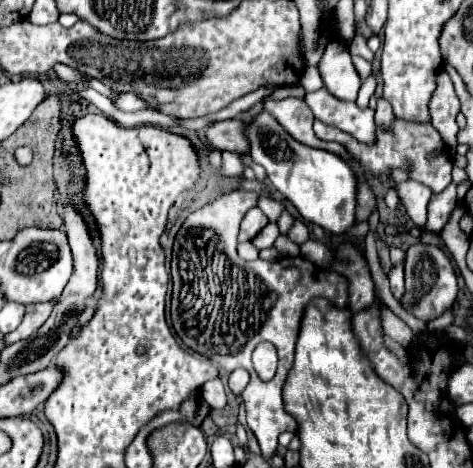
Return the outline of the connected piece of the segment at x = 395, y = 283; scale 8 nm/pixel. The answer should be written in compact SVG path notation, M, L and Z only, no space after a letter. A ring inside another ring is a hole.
M404 260L392 266L392 270L388 272L388 280L390 280L390 290L392 290L394 298L400 300L400 296L404 292Z

